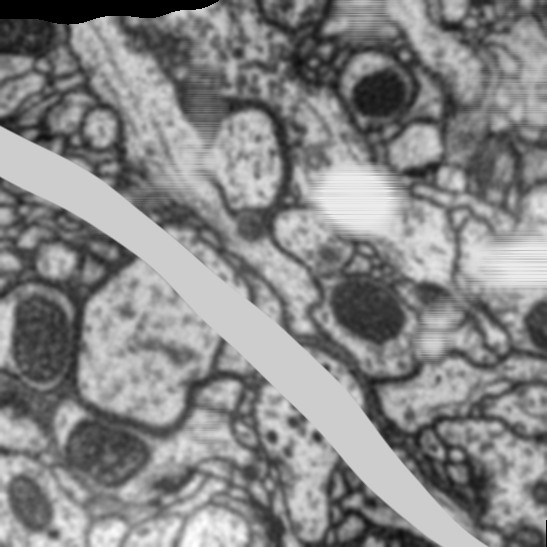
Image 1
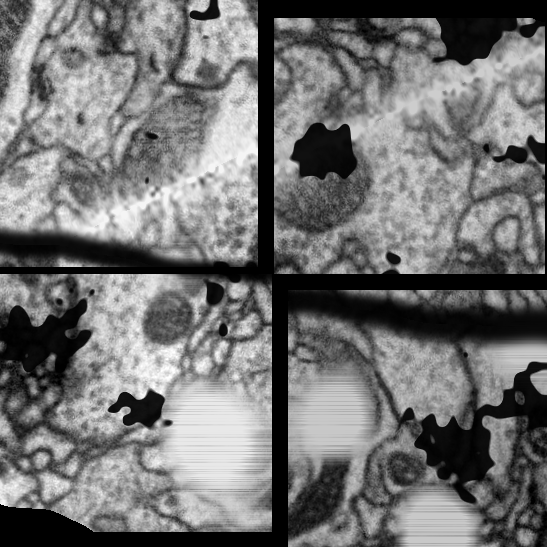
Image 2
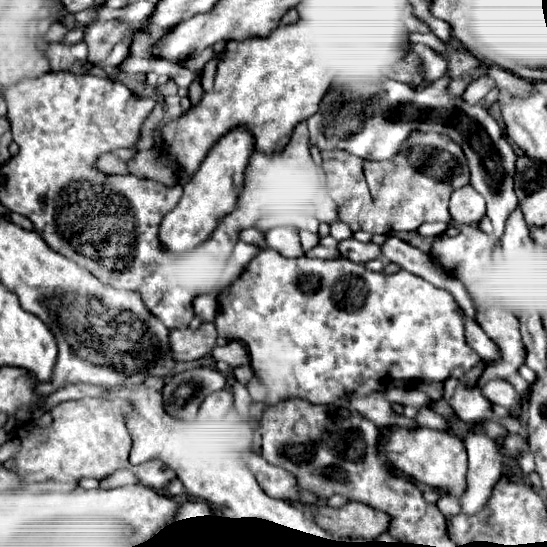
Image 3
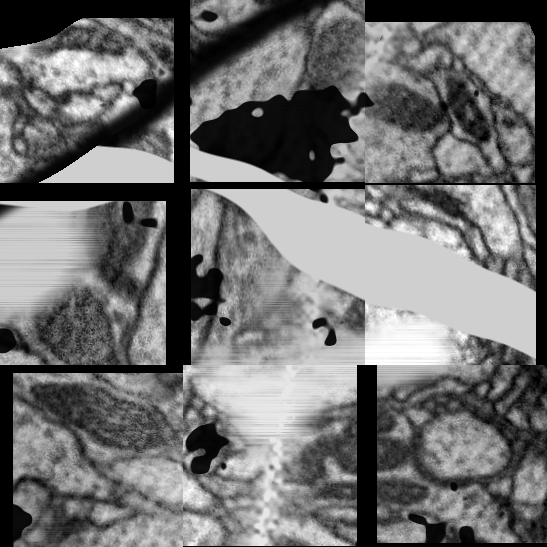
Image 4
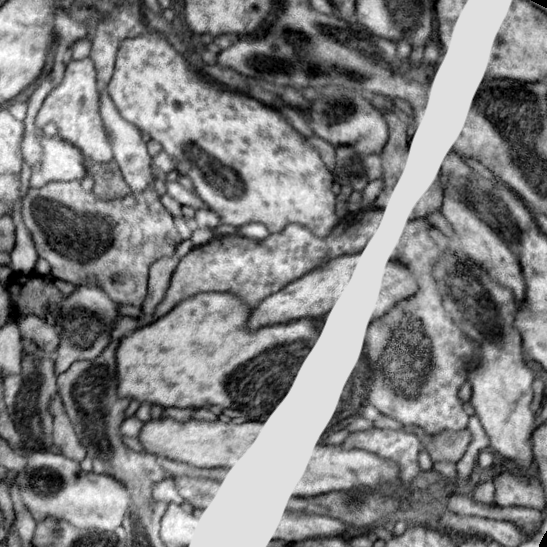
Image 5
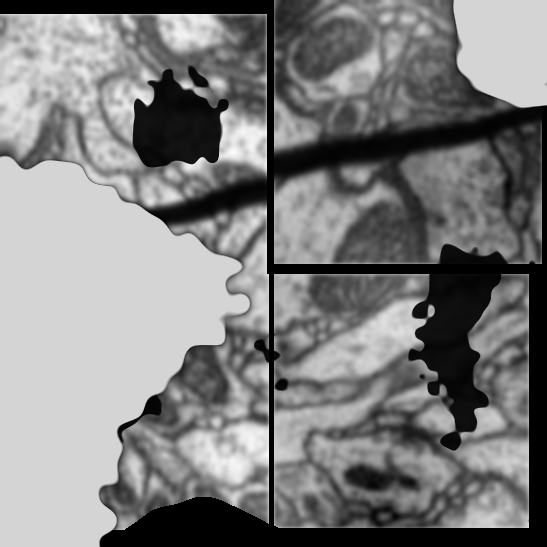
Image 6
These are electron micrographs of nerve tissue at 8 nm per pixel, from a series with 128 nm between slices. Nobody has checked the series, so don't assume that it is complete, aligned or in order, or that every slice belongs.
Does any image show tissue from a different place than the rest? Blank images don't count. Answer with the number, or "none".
1

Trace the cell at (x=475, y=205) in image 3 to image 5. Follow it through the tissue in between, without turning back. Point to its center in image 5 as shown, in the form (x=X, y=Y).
(x=60, y=159)

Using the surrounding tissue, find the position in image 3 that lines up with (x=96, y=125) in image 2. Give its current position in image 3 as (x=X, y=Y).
(x=125, y=415)

